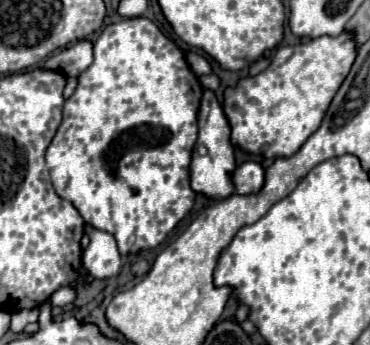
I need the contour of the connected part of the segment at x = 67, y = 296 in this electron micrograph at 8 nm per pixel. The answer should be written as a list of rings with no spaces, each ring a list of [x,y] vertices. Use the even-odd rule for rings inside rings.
[[[64,285],[60,287],[58,291],[52,293],[50,301],[54,307],[62,307],[62,305],[68,305],[68,303],[74,303],[74,299],[78,297],[78,289],[74,285]]]

